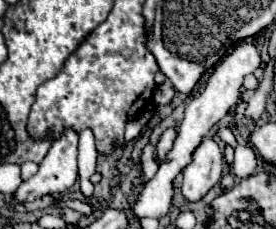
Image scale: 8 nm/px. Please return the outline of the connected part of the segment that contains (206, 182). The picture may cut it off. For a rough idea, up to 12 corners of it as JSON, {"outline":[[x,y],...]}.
{"outline":[[205,139],[183,171],[183,197],[201,201],[221,181],[223,153]]}

